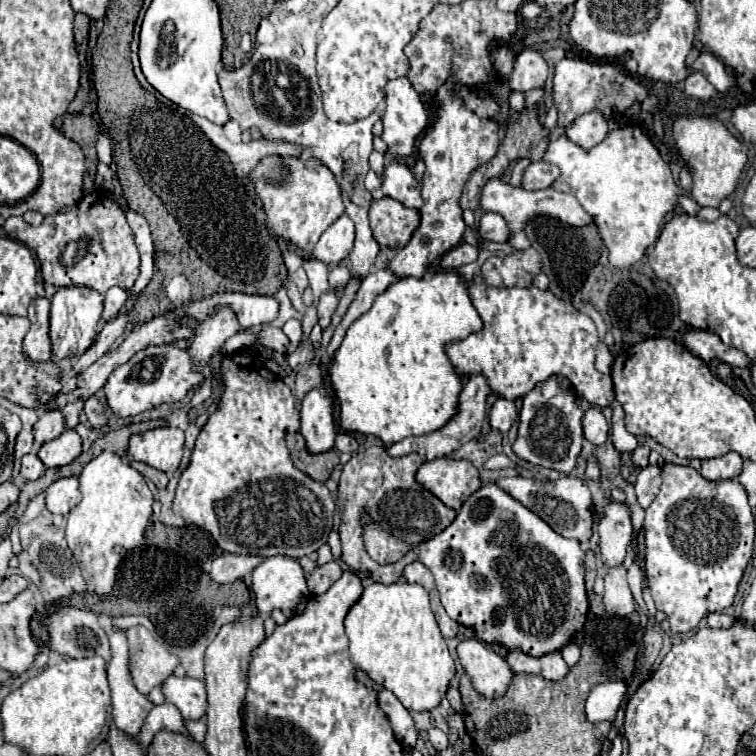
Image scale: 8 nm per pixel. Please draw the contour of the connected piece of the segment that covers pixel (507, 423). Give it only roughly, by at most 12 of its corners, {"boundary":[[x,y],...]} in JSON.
{"boundary":[[499,397],[489,423],[505,433],[519,417],[517,403]]}

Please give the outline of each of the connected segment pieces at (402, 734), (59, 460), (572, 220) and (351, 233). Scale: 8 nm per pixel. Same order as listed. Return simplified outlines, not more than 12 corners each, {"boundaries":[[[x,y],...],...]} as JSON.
{"boundaries":[[[381,689],[379,707],[401,745],[415,745],[417,731],[409,711]],[[65,431],[39,449],[45,467],[63,467],[81,455],[81,437]],[[501,177],[481,191],[481,209],[507,221],[515,249],[531,245],[525,225],[537,215],[571,227],[591,223],[573,195],[525,191]],[[341,215],[319,239],[313,255],[341,263],[351,253],[355,227]]]}

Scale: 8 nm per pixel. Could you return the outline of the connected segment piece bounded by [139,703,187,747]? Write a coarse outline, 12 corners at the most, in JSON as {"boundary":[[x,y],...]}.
{"boundary":[[171,703],[149,711],[139,741],[147,747],[157,731],[187,735],[181,713]]}

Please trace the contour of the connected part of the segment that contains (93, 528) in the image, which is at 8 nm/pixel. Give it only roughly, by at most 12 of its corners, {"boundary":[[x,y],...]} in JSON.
{"boundary":[[111,451],[79,475],[67,543],[109,595],[145,537],[153,493]]}

